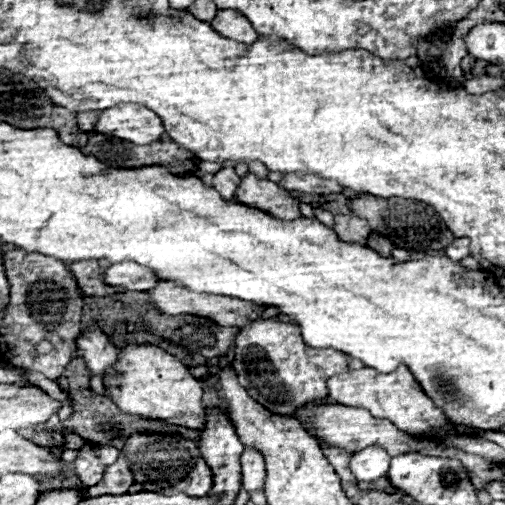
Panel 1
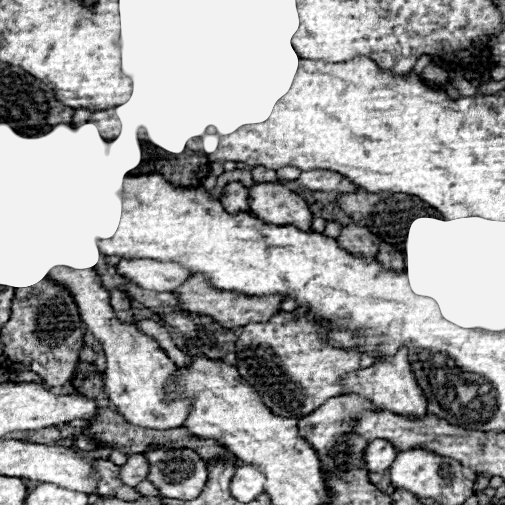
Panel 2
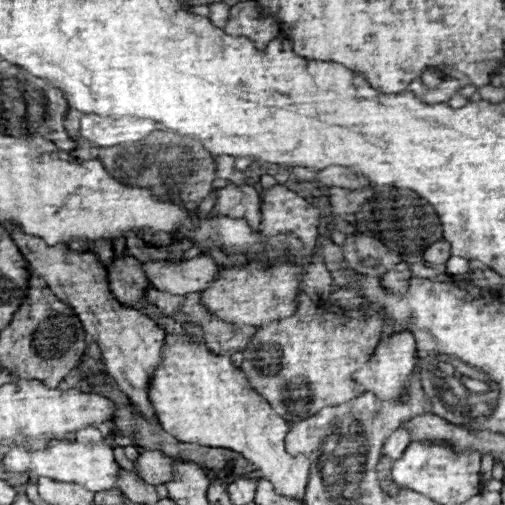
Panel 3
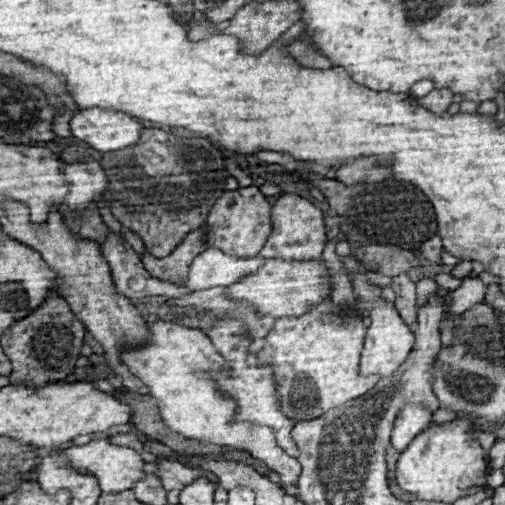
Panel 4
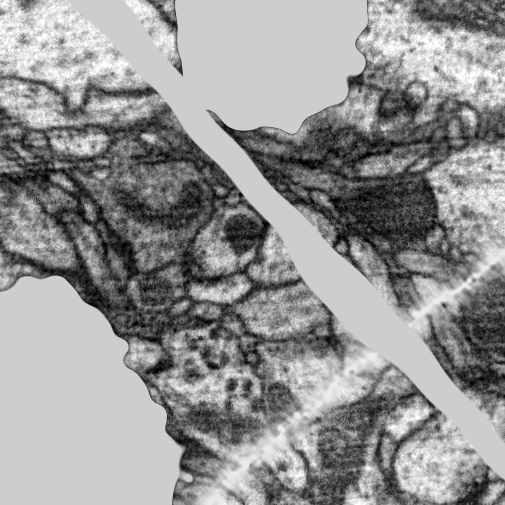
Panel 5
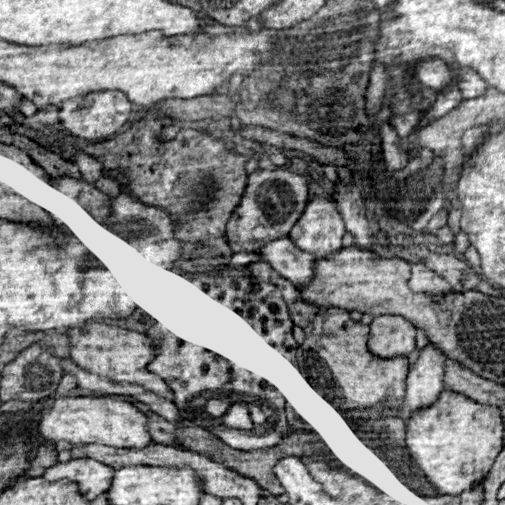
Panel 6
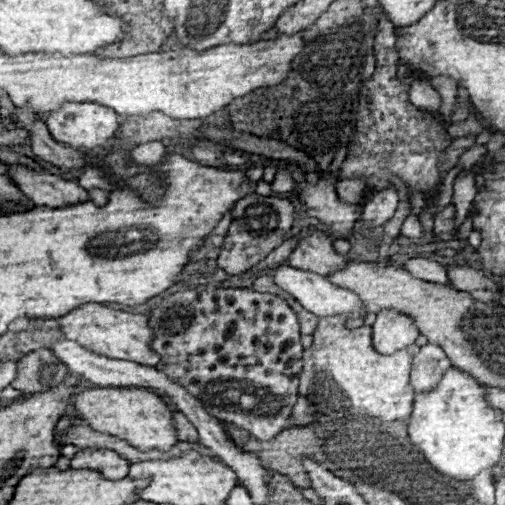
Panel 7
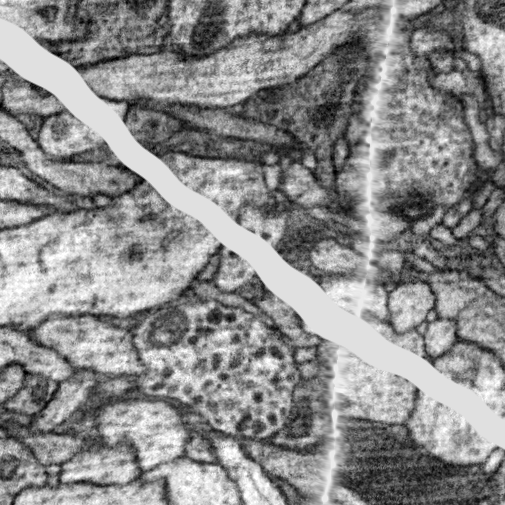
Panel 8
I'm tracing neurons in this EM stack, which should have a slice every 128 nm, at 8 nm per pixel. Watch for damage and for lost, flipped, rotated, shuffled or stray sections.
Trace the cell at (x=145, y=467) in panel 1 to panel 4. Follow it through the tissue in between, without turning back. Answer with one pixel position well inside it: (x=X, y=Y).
(x=197, y=497)

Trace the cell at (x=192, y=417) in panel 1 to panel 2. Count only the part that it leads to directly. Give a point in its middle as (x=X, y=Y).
(x=137, y=375)

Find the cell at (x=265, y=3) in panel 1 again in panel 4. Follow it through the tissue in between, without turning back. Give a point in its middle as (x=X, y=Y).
(x=458, y=26)

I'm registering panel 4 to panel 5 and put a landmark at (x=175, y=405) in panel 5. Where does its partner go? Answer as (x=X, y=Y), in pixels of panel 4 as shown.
(x=198, y=385)

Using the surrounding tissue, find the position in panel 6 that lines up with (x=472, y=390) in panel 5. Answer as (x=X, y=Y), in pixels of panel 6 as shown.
(x=458, y=402)

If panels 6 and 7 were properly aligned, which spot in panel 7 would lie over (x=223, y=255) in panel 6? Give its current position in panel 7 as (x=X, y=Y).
(x=210, y=271)

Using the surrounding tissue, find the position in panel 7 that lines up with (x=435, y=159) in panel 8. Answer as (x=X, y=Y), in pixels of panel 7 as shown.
(x=429, y=171)

